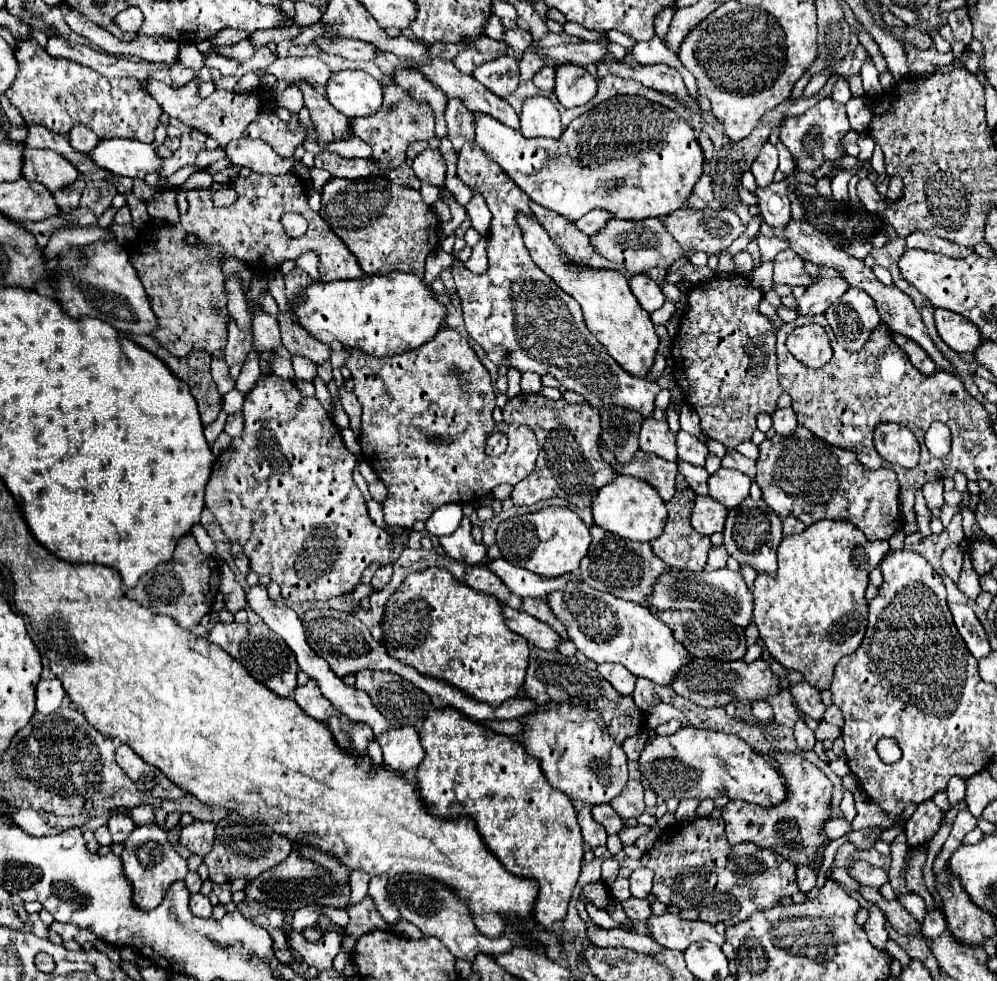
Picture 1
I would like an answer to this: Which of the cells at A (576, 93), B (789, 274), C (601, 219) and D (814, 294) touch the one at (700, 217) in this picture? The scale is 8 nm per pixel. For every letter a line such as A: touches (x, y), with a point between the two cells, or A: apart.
A: apart
B: apart
C: apart
D: apart

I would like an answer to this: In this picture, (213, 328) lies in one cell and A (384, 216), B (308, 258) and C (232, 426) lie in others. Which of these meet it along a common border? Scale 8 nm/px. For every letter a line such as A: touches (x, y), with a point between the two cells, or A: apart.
A: touches (343, 242)
B: touches (318, 260)
C: apart

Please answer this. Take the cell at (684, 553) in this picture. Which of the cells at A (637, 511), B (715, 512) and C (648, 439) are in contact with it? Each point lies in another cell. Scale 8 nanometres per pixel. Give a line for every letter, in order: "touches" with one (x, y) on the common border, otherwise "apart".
A: touches (664, 524)
B: touches (690, 520)
C: apart

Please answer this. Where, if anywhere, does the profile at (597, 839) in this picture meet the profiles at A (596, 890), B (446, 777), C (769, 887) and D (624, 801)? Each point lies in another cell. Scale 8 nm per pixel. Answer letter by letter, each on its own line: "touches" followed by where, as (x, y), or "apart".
A: apart
B: touches (580, 829)
C: apart
D: apart

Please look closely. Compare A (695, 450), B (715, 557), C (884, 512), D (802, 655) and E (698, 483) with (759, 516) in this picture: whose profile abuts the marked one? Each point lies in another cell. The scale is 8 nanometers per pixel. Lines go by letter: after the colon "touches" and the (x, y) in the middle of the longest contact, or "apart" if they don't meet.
A: apart
B: touches (726, 550)
C: touches (771, 509)
D: touches (777, 561)
E: apart

